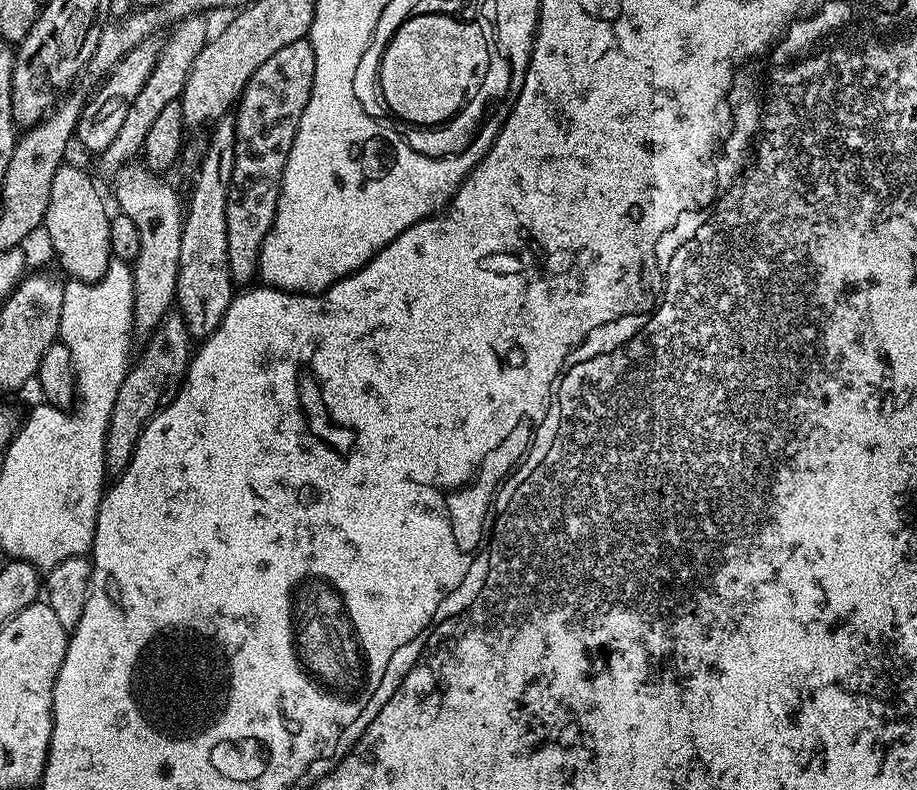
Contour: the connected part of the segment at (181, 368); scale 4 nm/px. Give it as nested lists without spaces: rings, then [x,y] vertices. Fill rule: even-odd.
[[[176,310],[165,316],[164,321],[152,331],[147,340],[148,345],[145,346],[144,353],[129,367],[126,378],[118,390],[114,410],[110,414],[104,466],[112,474],[123,472],[130,462],[142,430],[162,407],[162,401],[165,399],[164,387],[171,380],[179,381],[188,371],[190,353],[194,348],[194,338],[189,335],[183,316]]]

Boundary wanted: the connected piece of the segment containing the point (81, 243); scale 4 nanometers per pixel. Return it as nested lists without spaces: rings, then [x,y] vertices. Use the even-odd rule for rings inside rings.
[[[61,164],[54,174],[54,182],[50,182],[50,202],[42,228],[48,231],[48,240],[71,279],[93,284],[106,274],[114,258],[110,250],[111,221],[110,211],[100,201],[100,192],[92,185],[91,178],[76,164]]]

